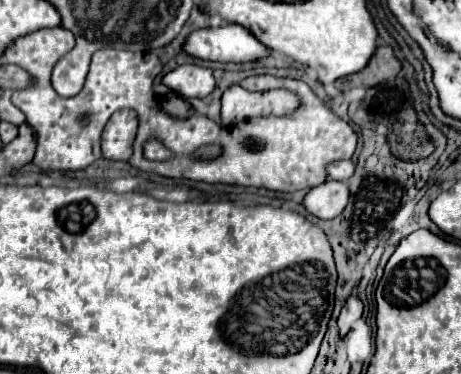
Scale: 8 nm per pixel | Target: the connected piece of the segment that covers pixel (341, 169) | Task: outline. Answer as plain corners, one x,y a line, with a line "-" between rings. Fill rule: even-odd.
340,160
340,162
330,164
328,178
330,180
334,178
334,180
340,180
340,182
348,182
354,176
354,170
356,170
356,162
352,162
352,160

